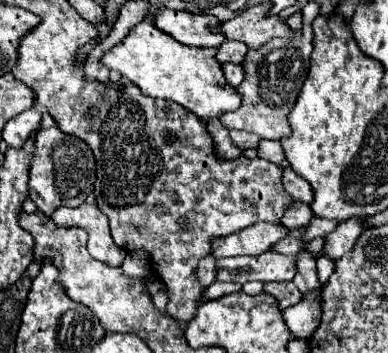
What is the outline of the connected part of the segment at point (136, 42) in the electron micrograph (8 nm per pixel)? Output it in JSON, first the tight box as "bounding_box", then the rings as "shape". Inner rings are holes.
{"bounding_box":[101,21,241,121],"shape":[[[141,21],[131,33],[103,55],[101,63],[109,69],[123,73],[131,83],[135,83],[145,95],[171,99],[183,105],[187,111],[195,113],[201,121],[221,117],[223,113],[235,111],[241,105],[241,95],[223,77],[221,63],[215,59],[215,49],[195,49],[171,39],[153,23]]]}

